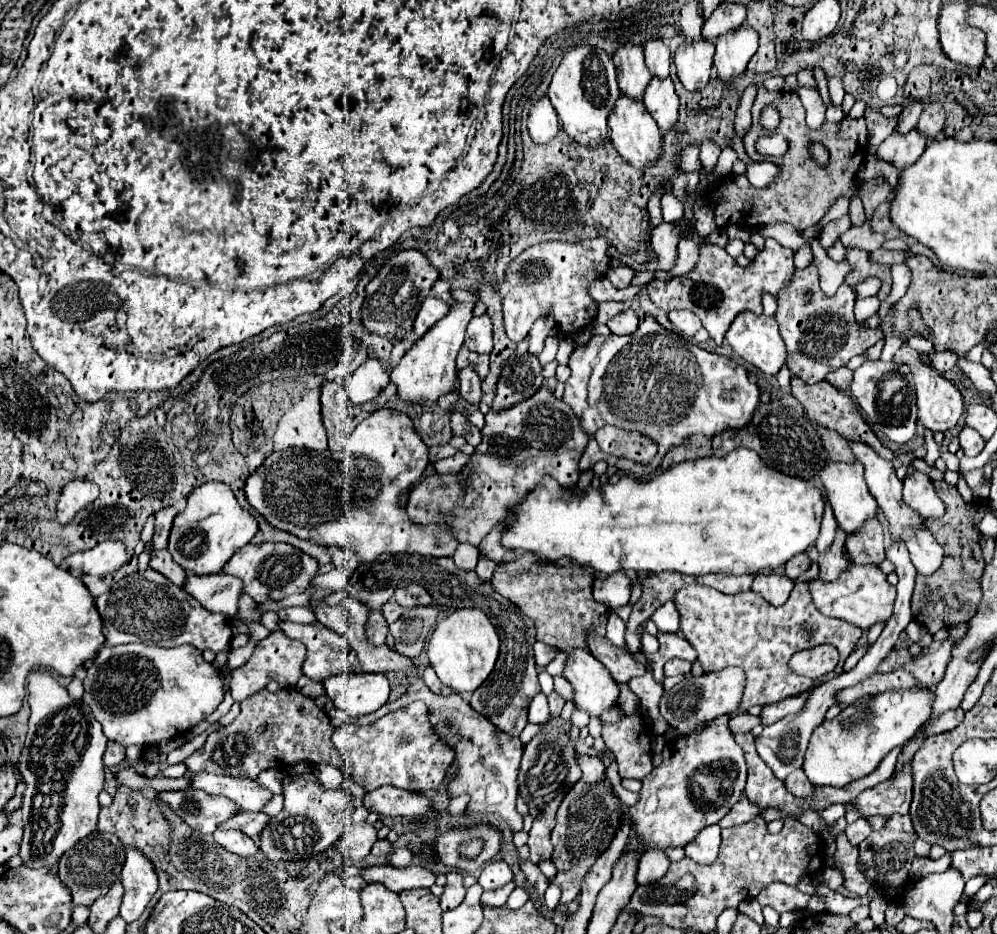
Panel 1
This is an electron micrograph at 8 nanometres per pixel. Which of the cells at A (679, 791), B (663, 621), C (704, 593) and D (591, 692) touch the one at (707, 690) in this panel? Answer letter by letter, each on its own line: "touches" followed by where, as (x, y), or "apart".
A: touches (717, 717)
B: apart
C: touches (736, 667)
D: apart

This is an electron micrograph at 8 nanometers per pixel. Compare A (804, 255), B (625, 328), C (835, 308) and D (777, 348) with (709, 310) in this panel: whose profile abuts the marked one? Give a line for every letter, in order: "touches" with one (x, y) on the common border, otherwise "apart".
A: touches (793, 260)
B: apart
C: touches (788, 282)
D: touches (735, 317)

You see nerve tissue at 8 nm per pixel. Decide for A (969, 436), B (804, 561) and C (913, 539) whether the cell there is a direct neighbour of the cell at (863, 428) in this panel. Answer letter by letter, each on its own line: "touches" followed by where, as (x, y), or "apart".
A: apart
B: apart
C: touches (872, 449)

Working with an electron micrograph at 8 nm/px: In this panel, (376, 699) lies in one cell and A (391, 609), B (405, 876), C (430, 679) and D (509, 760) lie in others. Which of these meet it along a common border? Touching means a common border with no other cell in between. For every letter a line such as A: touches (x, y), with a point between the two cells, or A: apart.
A: apart
B: apart
C: apart
D: touches (373, 711)

